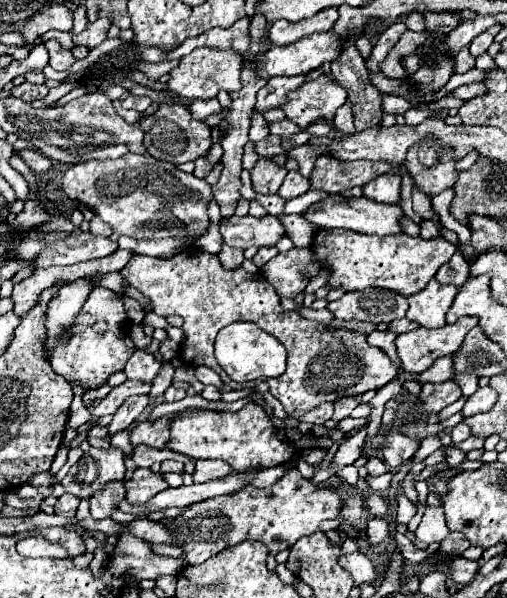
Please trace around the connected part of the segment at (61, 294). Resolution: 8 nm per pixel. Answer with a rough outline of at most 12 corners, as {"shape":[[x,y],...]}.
{"shape":[[78,279],[60,287],[46,313],[46,357],[74,321],[94,285]]}

